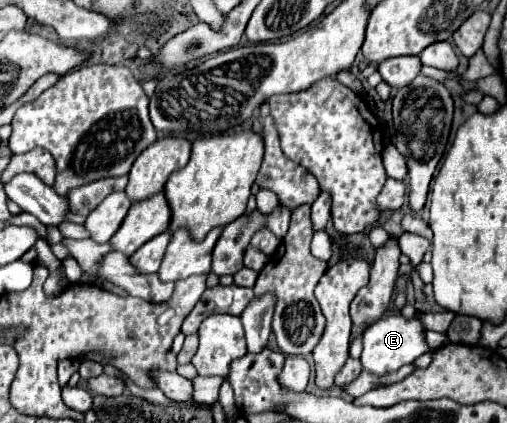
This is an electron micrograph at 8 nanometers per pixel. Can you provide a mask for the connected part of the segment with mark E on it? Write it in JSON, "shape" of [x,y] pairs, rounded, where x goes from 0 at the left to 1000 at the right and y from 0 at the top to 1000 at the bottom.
{"shape":[[[767,747],[767,752],[744,757],[716,790],[716,837],[712,837],[716,875],[732,879],[740,889],[759,889],[767,879],[787,875],[795,861],[819,856],[830,837],[846,832],[834,785],[838,785],[838,775],[830,771],[830,761],[822,752],[799,757],[795,747]]]}

